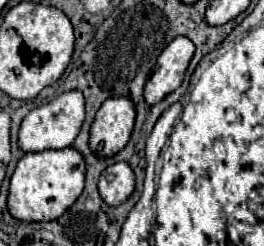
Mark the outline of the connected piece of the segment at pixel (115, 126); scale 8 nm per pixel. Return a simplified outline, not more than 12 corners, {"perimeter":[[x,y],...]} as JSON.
{"perimeter":[[129,96],[107,98],[91,126],[91,148],[117,154],[133,132]]}

